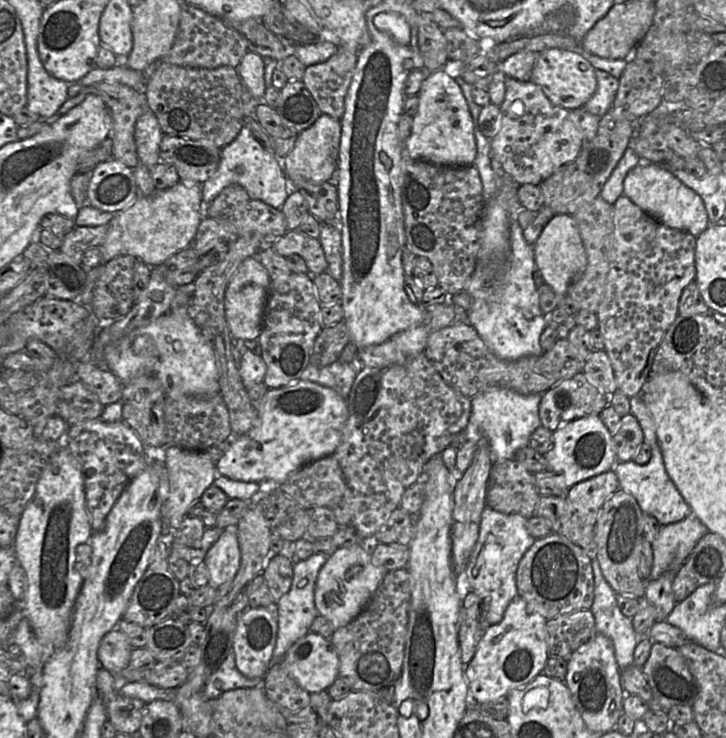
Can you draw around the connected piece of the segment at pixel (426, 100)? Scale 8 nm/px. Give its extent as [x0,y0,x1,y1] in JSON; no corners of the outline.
[404,70,476,166]

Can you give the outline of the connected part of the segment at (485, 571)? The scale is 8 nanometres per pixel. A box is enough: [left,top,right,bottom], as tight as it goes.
[465,506,535,625]

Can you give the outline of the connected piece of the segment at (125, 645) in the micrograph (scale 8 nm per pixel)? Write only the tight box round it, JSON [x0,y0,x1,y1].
[99,628,132,675]

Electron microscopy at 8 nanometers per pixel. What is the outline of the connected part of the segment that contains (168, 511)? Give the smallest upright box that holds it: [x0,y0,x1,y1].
[161,446,216,531]

